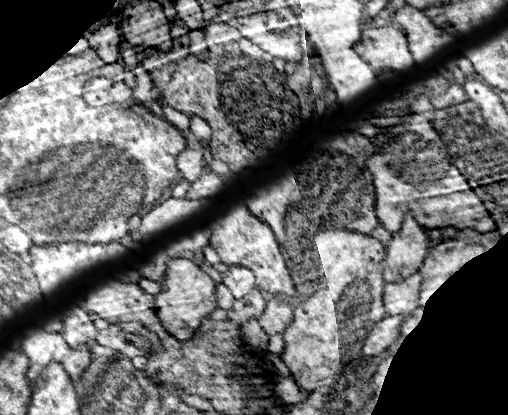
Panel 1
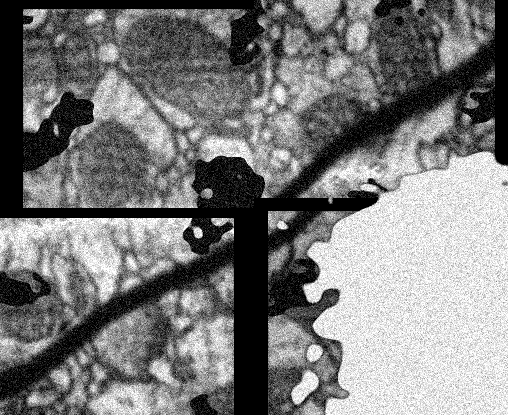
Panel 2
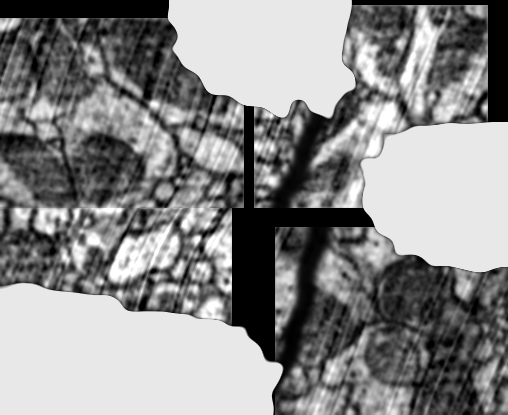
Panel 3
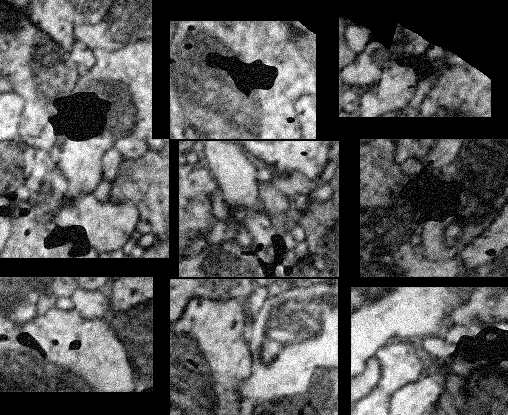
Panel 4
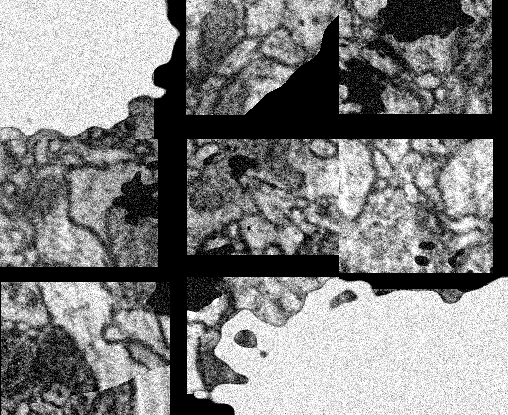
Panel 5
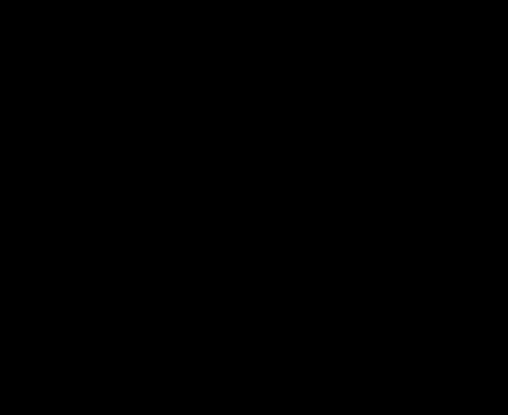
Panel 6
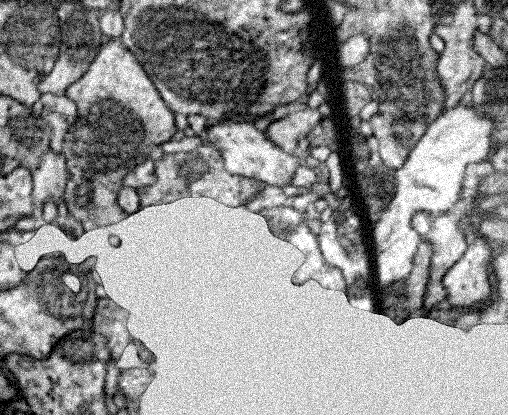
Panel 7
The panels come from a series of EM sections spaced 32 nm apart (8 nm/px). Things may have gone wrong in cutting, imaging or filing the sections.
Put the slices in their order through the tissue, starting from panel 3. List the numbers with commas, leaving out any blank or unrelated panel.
3, 4, 1, 2, 5, 7

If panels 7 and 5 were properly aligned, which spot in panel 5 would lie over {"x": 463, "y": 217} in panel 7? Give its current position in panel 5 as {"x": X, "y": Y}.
{"x": 125, "y": 296}

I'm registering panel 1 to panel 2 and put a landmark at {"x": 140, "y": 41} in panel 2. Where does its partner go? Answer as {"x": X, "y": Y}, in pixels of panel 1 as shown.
{"x": 29, "y": 204}

